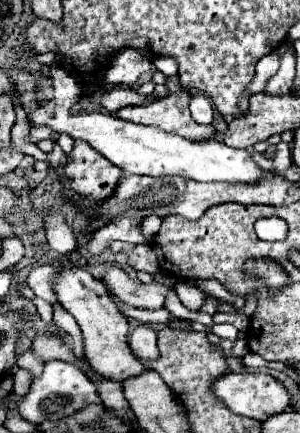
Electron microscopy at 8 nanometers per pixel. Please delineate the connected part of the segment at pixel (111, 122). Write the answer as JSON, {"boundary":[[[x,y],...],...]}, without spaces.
{"boundary":[[[54,62],[50,64],[50,74],[52,74],[52,86],[54,86],[54,98],[46,102],[46,106],[34,110],[28,114],[28,120],[32,126],[38,126],[38,124],[46,124],[50,126],[54,132],[62,134],[70,134],[74,140],[86,140],[92,148],[96,148],[100,154],[104,154],[114,166],[126,170],[128,174],[146,174],[146,176],[182,176],[182,178],[192,178],[192,180],[198,180],[198,182],[232,182],[232,184],[254,184],[254,182],[260,182],[262,178],[266,178],[268,174],[274,174],[274,172],[268,172],[268,170],[262,170],[260,166],[256,166],[256,162],[252,160],[252,154],[246,152],[246,150],[236,150],[236,148],[230,148],[226,146],[224,142],[220,140],[208,140],[208,142],[190,142],[186,138],[180,138],[180,136],[172,136],[168,132],[162,132],[162,130],[156,130],[154,126],[140,126],[140,124],[132,124],[132,122],[126,122],[118,116],[108,116],[108,114],[100,114],[100,112],[94,112],[94,114],[74,114],[70,116],[71,107],[80,100],[83,88],[82,85],[72,78],[68,72],[60,70],[60,64]]]}

